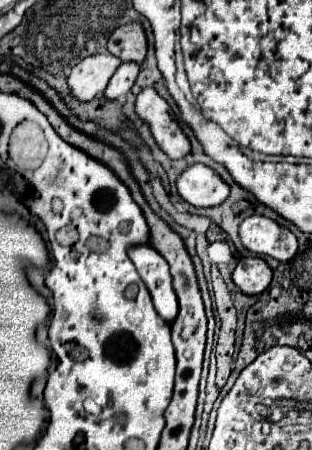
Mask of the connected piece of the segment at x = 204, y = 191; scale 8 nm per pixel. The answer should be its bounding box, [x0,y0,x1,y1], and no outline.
[176,164,230,208]

